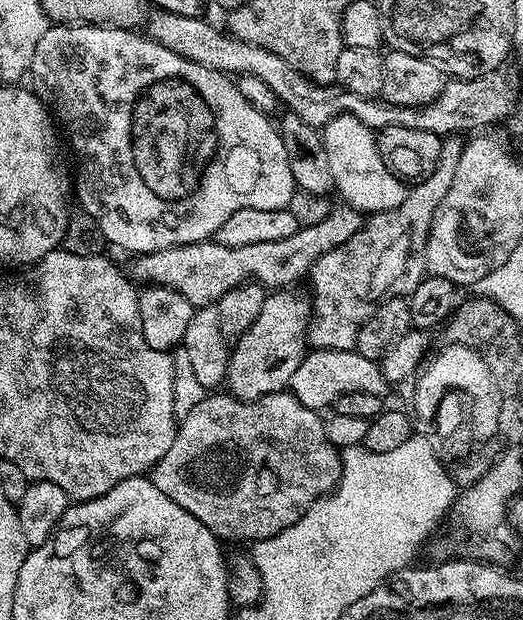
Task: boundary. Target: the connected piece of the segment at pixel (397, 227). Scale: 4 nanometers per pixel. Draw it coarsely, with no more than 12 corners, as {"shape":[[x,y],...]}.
{"shape":[[461,135],[310,268],[308,344],[348,351],[425,245]]}

